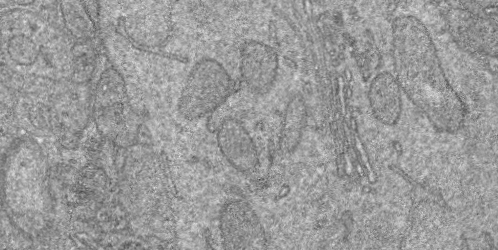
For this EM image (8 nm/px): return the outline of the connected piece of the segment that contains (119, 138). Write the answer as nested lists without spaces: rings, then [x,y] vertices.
[[[110,66],[103,73],[95,88],[92,117],[103,138],[112,141],[117,148],[127,148],[137,143],[137,133],[141,125],[140,118],[128,103],[123,78]]]

